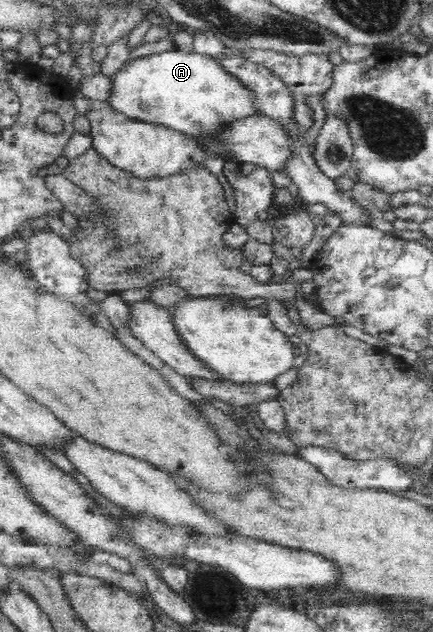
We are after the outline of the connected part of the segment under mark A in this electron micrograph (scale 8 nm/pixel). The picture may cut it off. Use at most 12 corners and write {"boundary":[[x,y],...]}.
{"boundary":[[175,48],[133,61],[107,101],[211,147],[258,114],[219,60]]}

